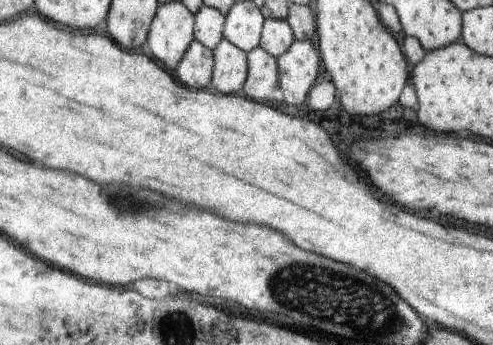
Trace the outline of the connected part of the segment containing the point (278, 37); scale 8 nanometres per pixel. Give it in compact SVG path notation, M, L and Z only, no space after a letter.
M267 19L261 39L261 47L270 55L284 55L296 41L295 31L288 20Z

